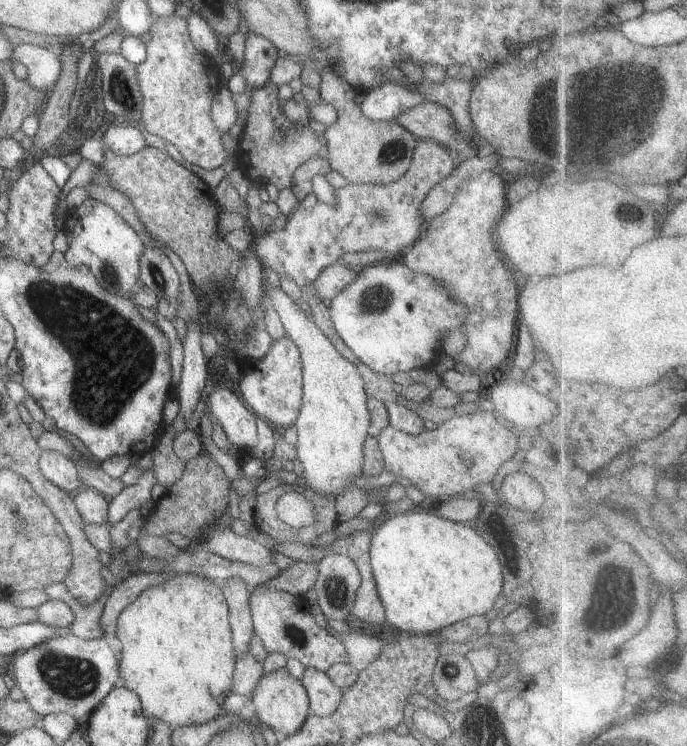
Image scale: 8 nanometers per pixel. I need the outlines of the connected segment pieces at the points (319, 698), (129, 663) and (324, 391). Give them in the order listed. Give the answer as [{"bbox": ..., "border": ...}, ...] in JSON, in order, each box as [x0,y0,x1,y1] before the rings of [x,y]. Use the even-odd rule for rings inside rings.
[{"bbox":[300,669,343,717],"border":[[[305,669],[300,682],[307,692],[310,714],[326,717],[338,710],[338,704],[343,700],[343,692],[323,671]]]},{"bbox":[116,573,237,729],"border":[[[170,573],[170,578],[160,584],[160,586],[152,586],[148,590],[144,590],[134,602],[129,606],[126,606],[125,610],[119,615],[117,621],[117,632],[116,636],[122,643],[122,651],[119,654],[119,672],[124,680],[123,688],[134,692],[141,703],[143,714],[145,718],[153,721],[162,720],[171,729],[179,728],[182,726],[191,726],[196,724],[204,724],[210,722],[210,720],[216,720],[216,718],[227,715],[222,708],[225,697],[228,697],[230,688],[232,688],[232,678],[234,678],[234,666],[237,662],[236,656],[234,656],[234,648],[232,648],[232,632],[230,630],[229,622],[229,610],[228,604],[223,596],[223,590],[221,583],[212,582],[204,576],[198,576],[198,574],[181,574],[181,573]]]},{"bbox":[262,278,371,498],"border":[[[266,278],[262,290],[266,301],[278,312],[285,335],[298,346],[302,360],[303,400],[294,424],[298,436],[295,445],[298,475],[308,480],[314,494],[336,498],[338,492],[353,481],[352,475],[362,475],[362,444],[371,423],[365,382],[359,370],[336,350],[299,303],[293,302],[282,289],[269,284]]]}]

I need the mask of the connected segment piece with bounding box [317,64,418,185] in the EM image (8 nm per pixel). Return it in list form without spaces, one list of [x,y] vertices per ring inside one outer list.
[[[329,64],[320,67],[321,84],[317,89],[322,102],[333,106],[337,112],[337,121],[326,128],[325,158],[332,170],[339,172],[350,184],[385,185],[397,181],[409,168],[413,150],[418,139],[400,124],[394,121],[373,121],[365,117],[361,104],[356,102],[359,92]]]

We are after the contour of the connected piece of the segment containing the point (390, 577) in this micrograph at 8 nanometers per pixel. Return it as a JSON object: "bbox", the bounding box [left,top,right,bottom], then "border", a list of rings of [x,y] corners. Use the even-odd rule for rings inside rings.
{"bbox":[370,510,507,635],"border":[[[416,510],[392,514],[370,538],[370,568],[374,584],[384,606],[386,622],[395,632],[414,635],[437,634],[464,618],[492,616],[493,606],[501,592],[507,592],[505,570],[494,551],[478,530],[460,522],[451,522],[433,513]]]}

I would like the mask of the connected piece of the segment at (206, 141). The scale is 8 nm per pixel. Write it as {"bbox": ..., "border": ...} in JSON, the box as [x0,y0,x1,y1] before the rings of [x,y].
{"bbox":[136,13,236,171],"border":[[[174,13],[158,18],[149,33],[150,40],[145,44],[147,58],[136,66],[142,94],[141,123],[150,134],[173,144],[190,164],[208,171],[227,162],[235,167],[236,156],[222,146],[222,134],[210,115],[213,97],[222,84],[219,64],[194,47],[186,17]]]}

